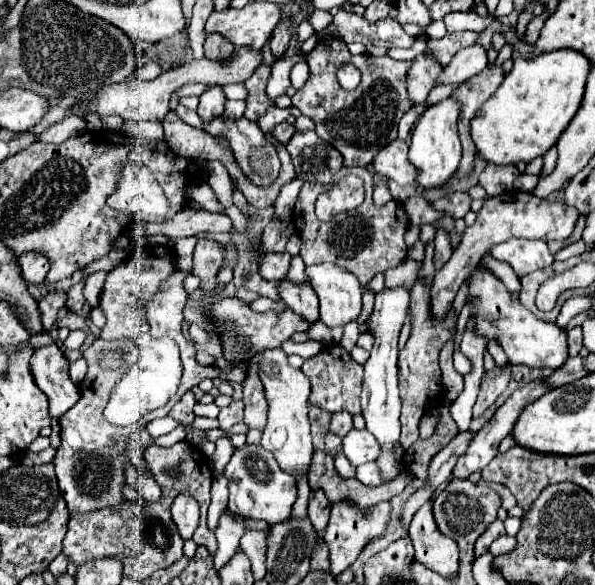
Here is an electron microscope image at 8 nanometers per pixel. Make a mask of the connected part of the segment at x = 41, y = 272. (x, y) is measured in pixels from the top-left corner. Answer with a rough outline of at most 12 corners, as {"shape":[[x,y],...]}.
{"shape":[[27,253],[17,263],[27,285],[41,285],[47,257]]}

